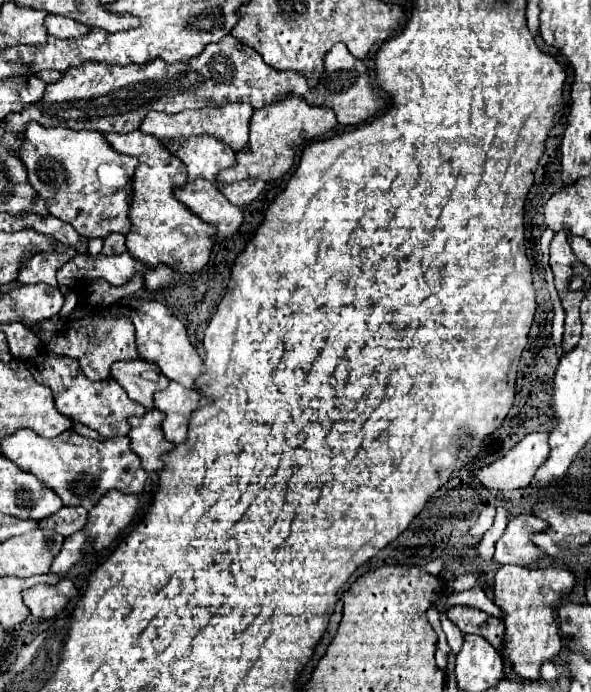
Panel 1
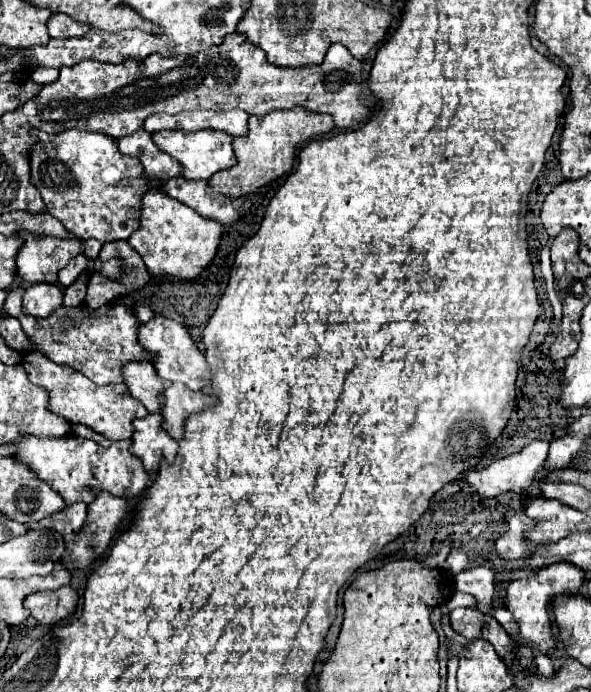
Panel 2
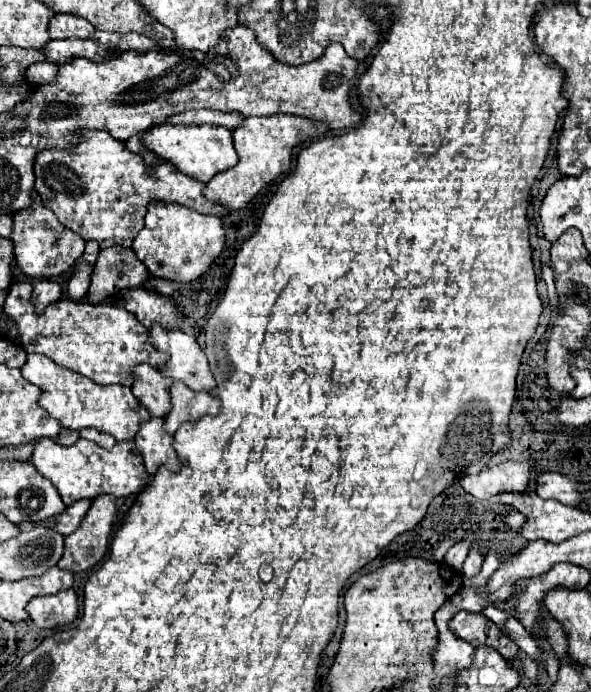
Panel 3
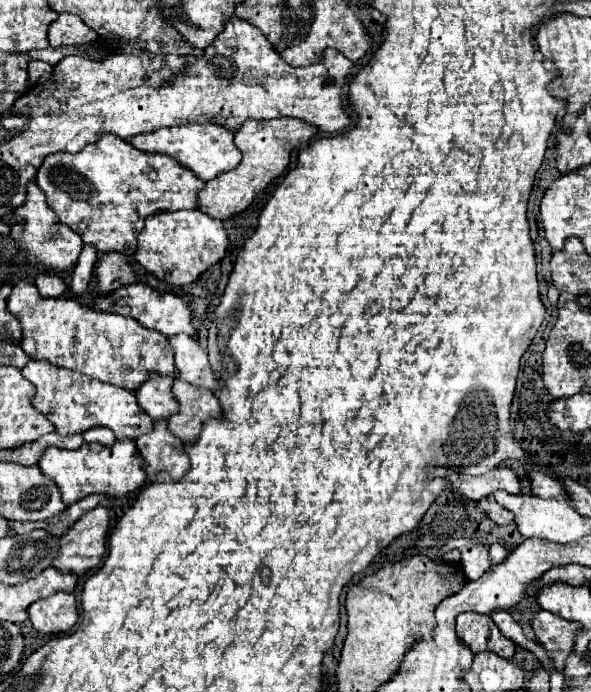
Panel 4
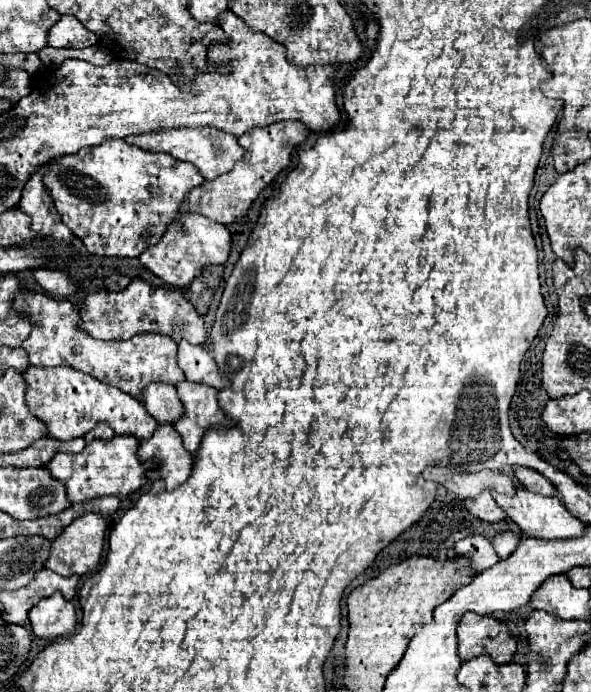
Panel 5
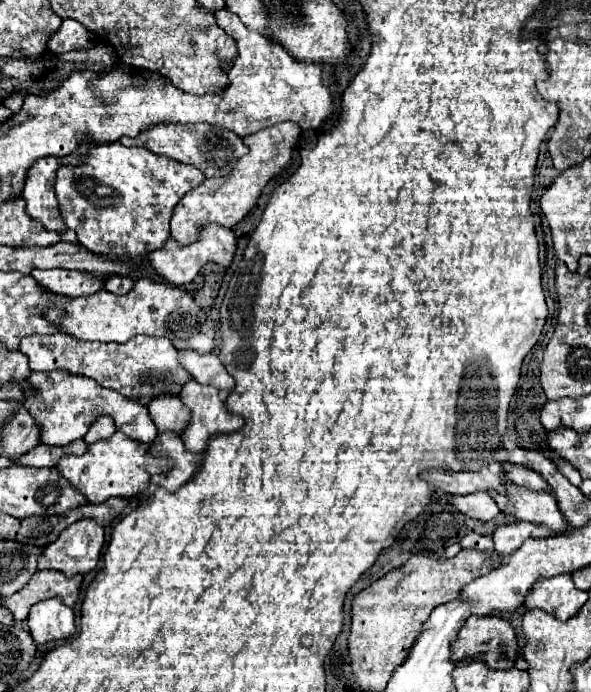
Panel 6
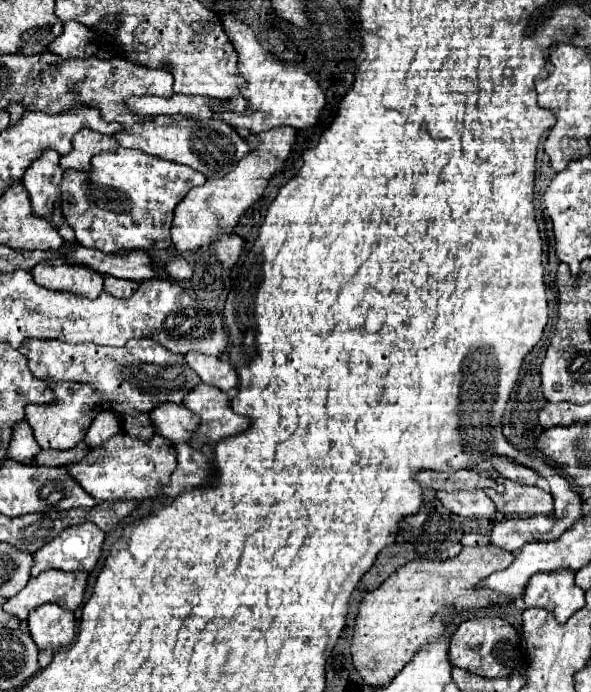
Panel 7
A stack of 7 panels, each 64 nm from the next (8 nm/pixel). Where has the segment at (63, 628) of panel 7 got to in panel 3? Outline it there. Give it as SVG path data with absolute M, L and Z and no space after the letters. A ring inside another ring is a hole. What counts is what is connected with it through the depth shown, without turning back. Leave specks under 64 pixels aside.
M60 590L58 594L32 598L26 610L38 628L58 628L78 616L78 598L74 590Z

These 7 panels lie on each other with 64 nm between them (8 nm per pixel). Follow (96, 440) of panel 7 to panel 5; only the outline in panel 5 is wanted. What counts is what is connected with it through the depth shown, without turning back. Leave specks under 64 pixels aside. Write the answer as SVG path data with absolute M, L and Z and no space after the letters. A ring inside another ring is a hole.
M98 424L92 432L88 432L86 436L84 436L84 440L86 442L92 442L92 440L112 440L114 438L114 432L112 432L112 428L108 426L108 424Z

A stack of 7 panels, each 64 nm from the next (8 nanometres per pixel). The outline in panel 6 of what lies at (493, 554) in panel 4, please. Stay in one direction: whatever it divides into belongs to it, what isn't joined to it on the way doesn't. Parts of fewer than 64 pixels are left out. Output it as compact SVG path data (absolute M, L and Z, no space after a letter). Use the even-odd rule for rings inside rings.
M518 522L500 526L492 534L496 542L496 552L500 552L500 556L510 556L526 538L548 538L548 536L552 536L548 528L536 528L532 524L518 524Z

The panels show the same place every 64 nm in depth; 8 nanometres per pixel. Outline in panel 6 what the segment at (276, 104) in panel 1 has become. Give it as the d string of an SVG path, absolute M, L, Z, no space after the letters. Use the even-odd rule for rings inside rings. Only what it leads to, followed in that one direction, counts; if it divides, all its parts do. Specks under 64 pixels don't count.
M280 122L280 124L274 124L266 130L262 130L262 132L254 132L250 136L244 136L242 140L250 148L250 152L236 162L234 170L226 176L220 176L220 178L206 178L200 186L186 192L186 196L178 202L176 212L172 216L174 240L178 240L180 244L188 244L188 242L196 240L198 228L206 222L224 224L228 228L236 226L250 212L250 208L256 204L262 188L280 170L286 168L286 164L290 162L292 148L296 146L300 134L302 134L302 128L298 124Z

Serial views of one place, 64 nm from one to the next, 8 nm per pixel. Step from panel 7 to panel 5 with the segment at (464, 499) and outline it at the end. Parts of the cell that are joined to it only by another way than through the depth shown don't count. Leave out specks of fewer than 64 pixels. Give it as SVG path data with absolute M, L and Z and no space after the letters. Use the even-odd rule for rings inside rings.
M490 492L480 494L478 498L468 498L464 500L464 506L478 518L486 520L486 522L502 522L506 520L506 512L502 508L498 508L498 504L494 502L494 498L490 496Z

